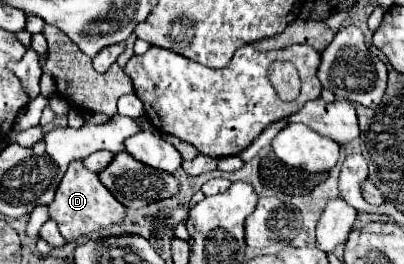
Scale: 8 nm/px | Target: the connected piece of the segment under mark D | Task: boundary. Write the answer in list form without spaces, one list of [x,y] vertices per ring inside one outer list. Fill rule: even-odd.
[[[67,170],[57,188],[55,200],[49,206],[49,218],[57,222],[59,232],[67,242],[77,242],[91,232],[121,224],[125,220],[125,206],[99,182],[97,174],[87,170]]]

